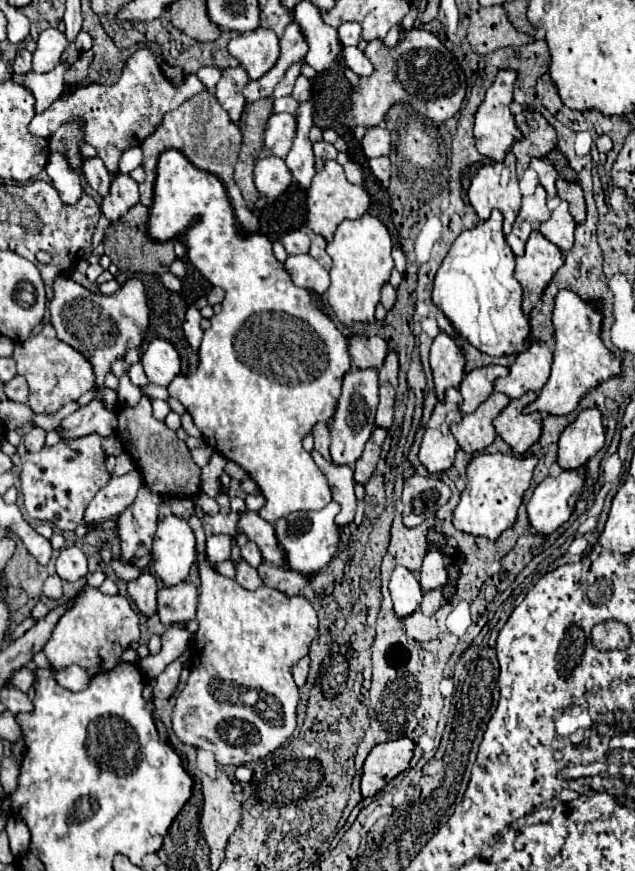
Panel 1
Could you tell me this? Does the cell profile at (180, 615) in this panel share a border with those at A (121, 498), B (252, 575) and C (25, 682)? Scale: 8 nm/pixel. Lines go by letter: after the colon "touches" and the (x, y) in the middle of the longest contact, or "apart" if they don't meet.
A: apart
B: apart
C: apart

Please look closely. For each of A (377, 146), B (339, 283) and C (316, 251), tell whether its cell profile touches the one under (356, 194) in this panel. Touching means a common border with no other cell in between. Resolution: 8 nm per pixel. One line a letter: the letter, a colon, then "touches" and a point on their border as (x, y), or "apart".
A: apart
B: touches (343, 221)
C: touches (321, 235)

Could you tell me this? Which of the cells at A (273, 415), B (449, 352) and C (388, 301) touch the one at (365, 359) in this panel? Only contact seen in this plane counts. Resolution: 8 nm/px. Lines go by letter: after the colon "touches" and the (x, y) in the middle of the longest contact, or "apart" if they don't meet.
A: touches (348, 351)
B: apart
C: apart

